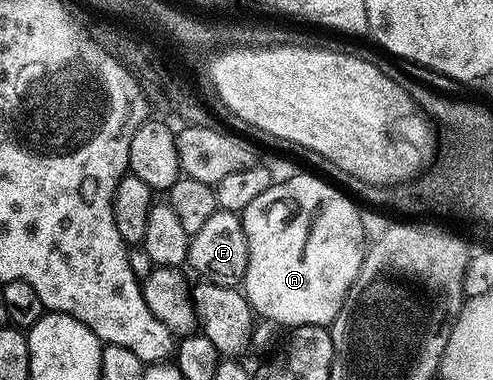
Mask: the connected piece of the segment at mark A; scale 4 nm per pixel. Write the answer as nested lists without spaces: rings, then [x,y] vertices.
[[[299,172],[284,183],[272,183],[262,196],[246,204],[242,212],[248,241],[248,263],[242,293],[259,317],[261,314],[283,328],[328,326],[332,323],[362,268],[366,253],[361,207],[339,185],[320,178]]]

